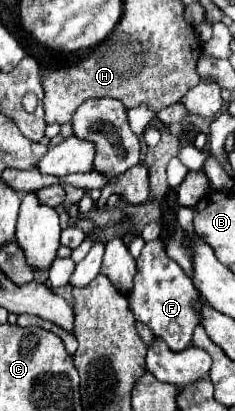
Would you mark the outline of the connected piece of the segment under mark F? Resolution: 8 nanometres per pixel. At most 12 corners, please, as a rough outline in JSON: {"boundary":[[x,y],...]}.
{"boundary":[[161,241],[137,259],[129,311],[169,349],[199,325],[199,297]]}

